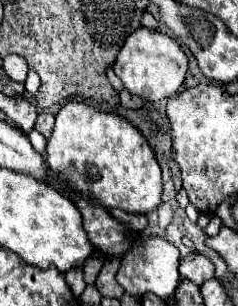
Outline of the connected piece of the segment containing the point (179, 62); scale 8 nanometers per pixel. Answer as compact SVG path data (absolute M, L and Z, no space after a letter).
M139 27L137 31L133 31L133 35L129 35L125 45L121 47L113 71L123 81L123 87L129 93L139 95L147 101L161 101L173 97L183 85L187 73L187 55L173 37L161 31Z

